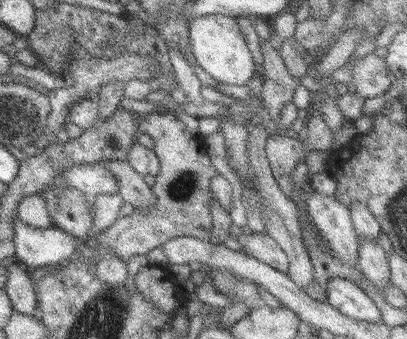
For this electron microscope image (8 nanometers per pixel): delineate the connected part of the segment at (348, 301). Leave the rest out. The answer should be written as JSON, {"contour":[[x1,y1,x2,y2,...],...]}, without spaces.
{"contour":[[340,277,328,278,326,298,327,304,347,318,368,323,381,321,381,313,373,299,351,280]]}

